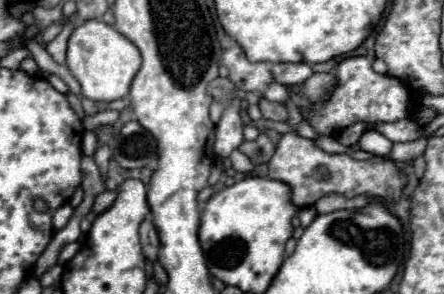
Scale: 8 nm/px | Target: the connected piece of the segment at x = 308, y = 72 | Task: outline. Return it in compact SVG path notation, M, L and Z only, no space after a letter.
M280 62L280 64L274 64L274 66L272 66L272 72L274 72L276 82L280 82L280 84L284 84L284 86L302 84L304 80L308 80L308 78L314 74L312 68L310 68L310 64L306 64L306 62L300 62L300 64Z

